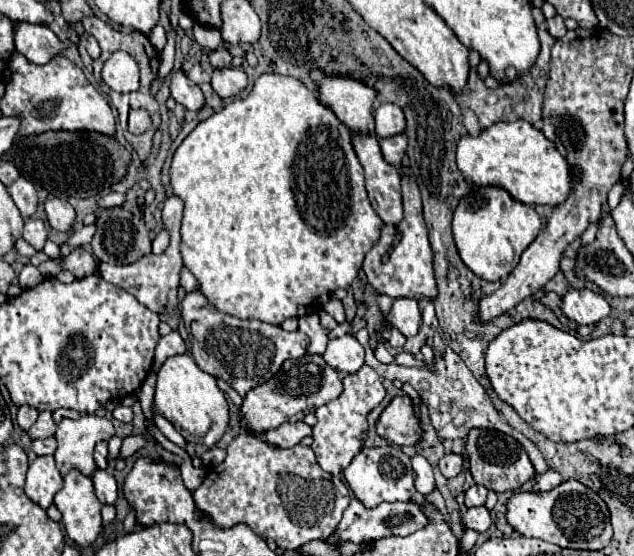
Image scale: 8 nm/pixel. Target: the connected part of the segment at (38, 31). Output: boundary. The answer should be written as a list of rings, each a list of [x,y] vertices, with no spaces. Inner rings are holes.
[[[25,22],[17,24],[17,52],[23,54],[31,64],[47,64],[55,56],[67,50],[67,42],[61,42],[49,26],[29,26]]]

